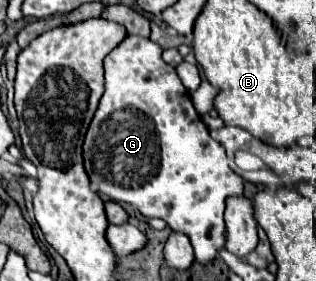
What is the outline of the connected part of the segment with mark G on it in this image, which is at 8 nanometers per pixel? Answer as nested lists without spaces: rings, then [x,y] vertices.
[[[126,36],[104,60],[104,68],[106,68],[106,92],[104,96],[100,98],[100,104],[98,104],[98,110],[96,110],[96,116],[88,128],[88,136],[84,140],[84,166],[88,168],[88,176],[92,180],[92,190],[112,198],[114,202],[126,202],[130,206],[134,206],[140,214],[148,216],[148,218],[164,218],[166,224],[172,228],[172,230],[180,230],[184,232],[190,242],[192,242],[192,248],[194,248],[194,256],[200,264],[210,264],[218,258],[218,250],[220,246],[224,246],[224,200],[228,196],[234,196],[234,194],[242,194],[242,178],[230,170],[228,162],[226,162],[226,150],[220,142],[216,142],[206,124],[200,120],[200,116],[196,114],[194,106],[192,106],[192,100],[188,96],[188,90],[184,88],[184,84],[180,82],[178,78],[178,72],[176,68],[172,68],[170,64],[166,64],[162,60],[162,48],[158,44],[152,42],[150,39],[146,39],[140,36]]]

